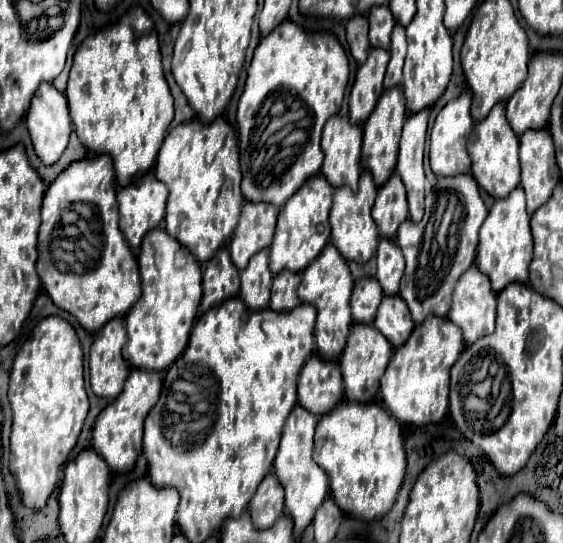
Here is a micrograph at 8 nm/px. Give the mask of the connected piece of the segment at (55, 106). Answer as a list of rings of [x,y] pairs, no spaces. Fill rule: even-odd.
[[[42,83],[32,97],[30,109],[26,113],[26,125],[32,137],[32,145],[36,155],[42,159],[44,165],[54,165],[60,155],[64,153],[70,133],[72,133],[72,119],[70,119],[68,102],[64,94],[58,93],[52,83]]]

